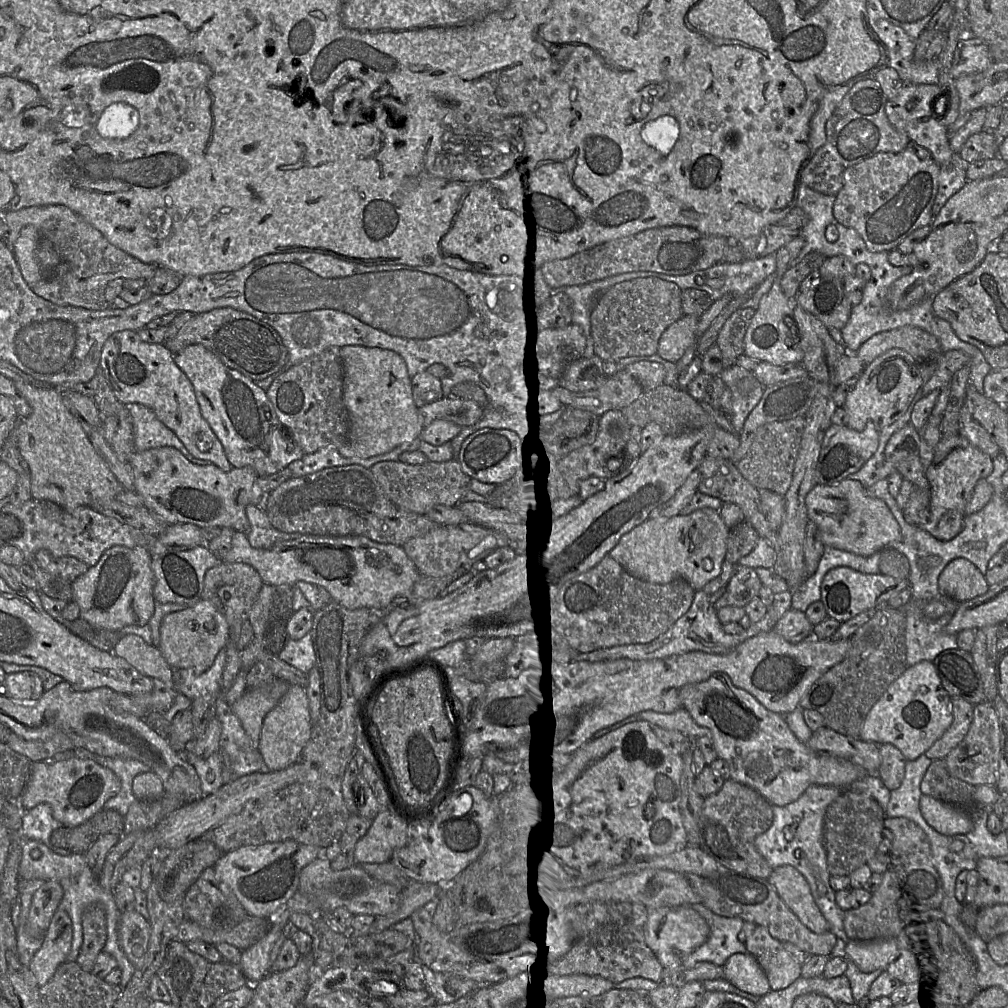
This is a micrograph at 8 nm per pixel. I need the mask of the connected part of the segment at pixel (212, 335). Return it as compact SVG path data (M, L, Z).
M231 307L194 314L175 337L167 339L163 344L173 354L177 354L187 346L201 344L226 366L239 371L255 382L271 375L278 375L288 361L288 350L273 326Z

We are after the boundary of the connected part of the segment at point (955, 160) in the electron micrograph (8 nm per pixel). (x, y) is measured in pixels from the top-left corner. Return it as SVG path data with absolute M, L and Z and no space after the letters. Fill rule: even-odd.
M954 153L949 166L940 166L938 191L932 206L933 217L940 212L948 199L966 184L966 169L969 164L959 153Z

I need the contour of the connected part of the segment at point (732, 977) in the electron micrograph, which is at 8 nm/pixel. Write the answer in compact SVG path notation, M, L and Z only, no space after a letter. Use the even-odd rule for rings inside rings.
M749 953L732 954L722 967L723 978L746 993L761 997L771 990L765 972Z

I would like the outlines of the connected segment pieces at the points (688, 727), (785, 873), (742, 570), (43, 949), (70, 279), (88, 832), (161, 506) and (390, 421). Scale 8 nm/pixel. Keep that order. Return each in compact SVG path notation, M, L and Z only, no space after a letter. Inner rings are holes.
M683 707L672 713L658 713L646 710L635 715L639 716L640 720L647 721L661 728L678 731L690 740L699 737L712 739L712 732L708 728L696 724Z
M781 865L772 870L767 880L807 928L817 934L829 931L829 924L817 907L809 884L799 871L790 865Z
M735 565L735 570L728 583L710 596L710 603L717 611L723 607L745 607L758 596L762 586L755 570L750 567Z
M58 907L43 937L40 949L34 954L28 968L42 987L57 968L66 962L73 937L72 921L68 913Z
M64 205L31 206L17 211L6 212L1 216L8 226L6 243L12 251L21 229L26 225L33 225L42 236L53 244L63 261L57 268L57 276L40 281L32 287L32 291L38 296L59 306L70 305L89 310L108 309L109 302L105 297L105 289L110 281L115 279L148 280L158 268L156 265L143 263L112 245L100 231Z
M101 810L76 827L60 826L50 836L54 846L65 848L72 854L85 853L104 834L123 835L124 817L115 810Z
M164 446L152 448L149 450L135 452L129 460L134 479L134 491L143 499L144 506L152 513L163 519L168 524L189 523L200 528L222 528L230 527L235 531L247 533L250 529L250 523L246 515L246 507L250 504L259 506L260 500L266 495L260 494L260 489L257 485L257 480L260 478L258 473L252 467L234 468L230 472L225 472L214 464L201 466L190 462L179 450L174 447Z
M355 345L340 347L340 356L344 371L343 401L349 417L348 439L339 447L340 454L345 458L368 459L418 438L424 426L413 400L411 377L404 359L392 350Z

